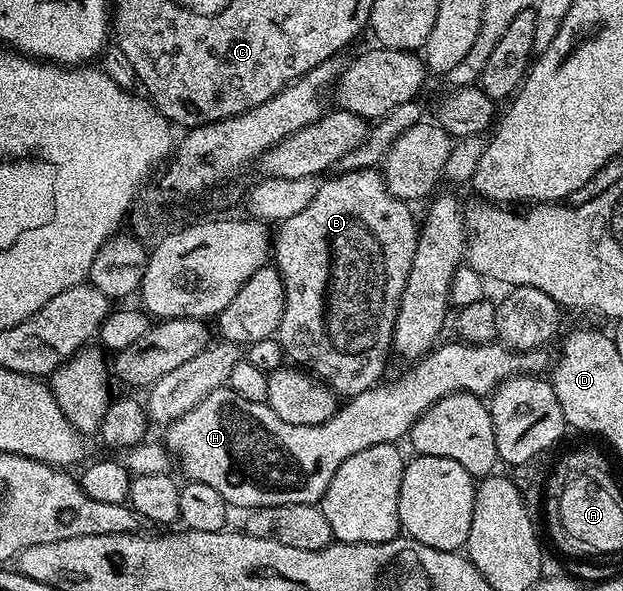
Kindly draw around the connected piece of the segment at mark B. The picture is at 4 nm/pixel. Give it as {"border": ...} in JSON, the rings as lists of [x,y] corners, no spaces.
{"border":[[[377,168],[356,170],[351,173],[339,173],[330,175],[323,180],[322,186],[312,201],[296,215],[281,222],[277,226],[272,237],[272,264],[278,270],[284,283],[286,292],[286,306],[284,307],[284,319],[280,319],[280,327],[276,334],[276,340],[282,344],[283,354],[290,357],[295,366],[309,371],[319,381],[330,386],[339,398],[349,399],[360,395],[364,391],[373,389],[375,385],[383,380],[382,372],[386,369],[386,360],[392,357],[392,346],[394,344],[394,324],[400,307],[402,292],[408,279],[408,271],[412,267],[412,259],[416,255],[416,243],[418,242],[419,222],[414,221],[414,213],[407,202],[396,199],[392,191],[388,191],[385,176]]]}

